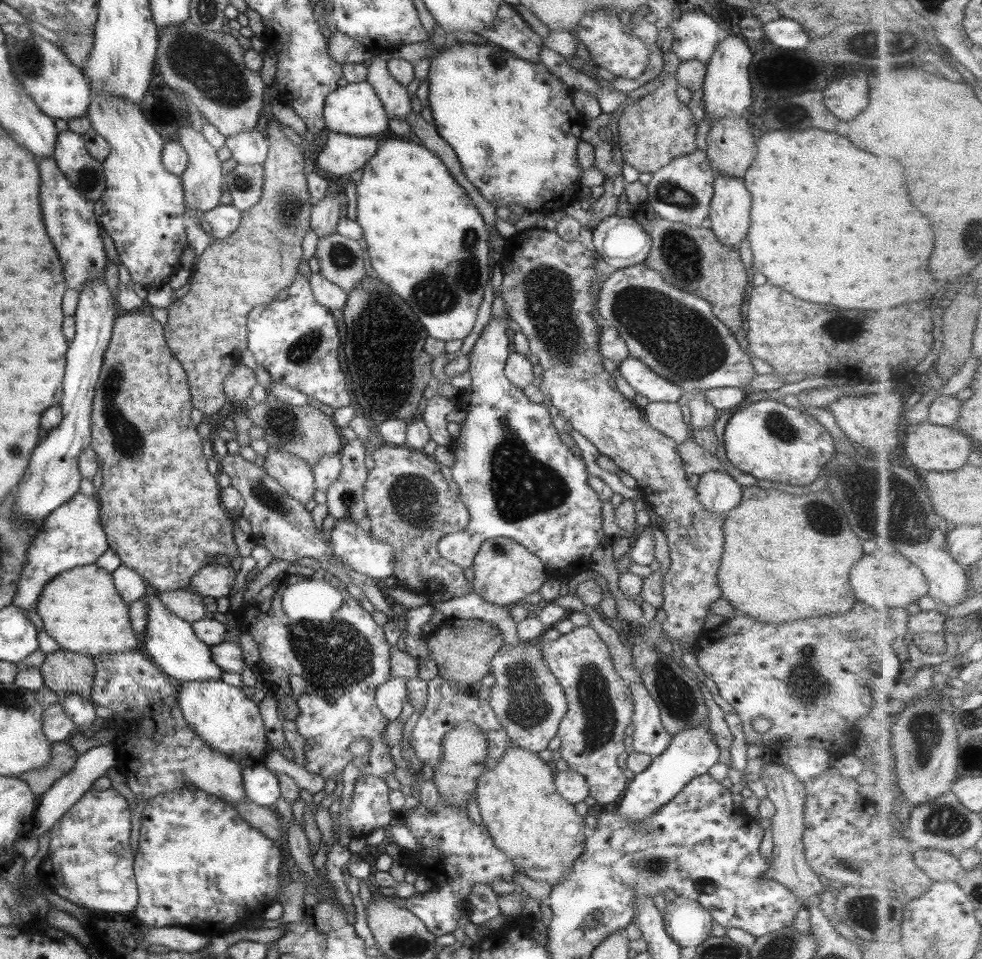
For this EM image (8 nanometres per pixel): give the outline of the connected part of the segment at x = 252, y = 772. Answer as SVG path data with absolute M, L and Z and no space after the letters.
M249 765L240 769L242 787L247 801L271 807L280 796L275 775L264 765Z

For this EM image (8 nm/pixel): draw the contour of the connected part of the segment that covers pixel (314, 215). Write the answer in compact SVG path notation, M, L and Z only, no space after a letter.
M341 191L338 192L337 197L328 194L323 200L314 204L309 216L311 232L314 232L318 238L335 233L340 220L339 212L342 203Z

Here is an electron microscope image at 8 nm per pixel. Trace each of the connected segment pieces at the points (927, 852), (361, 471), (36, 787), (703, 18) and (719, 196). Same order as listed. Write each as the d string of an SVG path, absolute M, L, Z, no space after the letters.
M915 848L912 858L934 882L955 882L964 869L958 856L941 850Z
M358 438L340 449L340 469L335 482L325 491L327 514L333 520L356 522L361 530L370 527L362 495L368 469L363 465L365 446Z
M68 739L50 743L49 756L43 766L18 774L18 779L25 782L36 796L43 794L58 778L65 776L78 757Z
M681 12L671 29L670 51L680 61L696 60L706 64L721 40L717 24L703 12Z
M717 175L713 183L707 225L723 246L736 249L744 241L749 224L750 194L742 180Z

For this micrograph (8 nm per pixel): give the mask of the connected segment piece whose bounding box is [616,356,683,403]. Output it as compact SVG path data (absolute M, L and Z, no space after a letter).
M627 356L619 366L616 366L616 370L634 392L645 396L648 402L675 403L683 395L678 386L663 380L635 358Z

